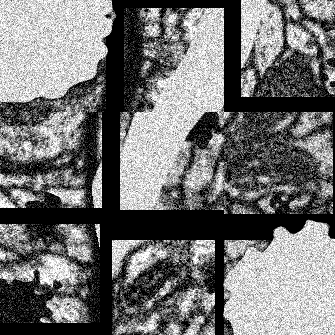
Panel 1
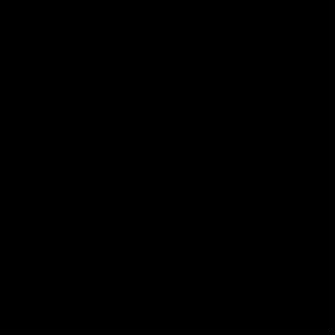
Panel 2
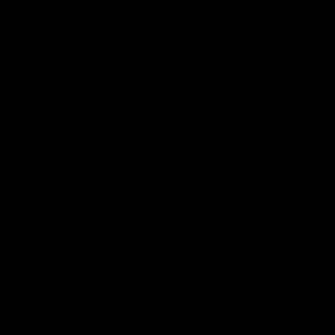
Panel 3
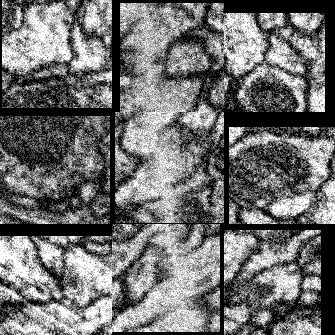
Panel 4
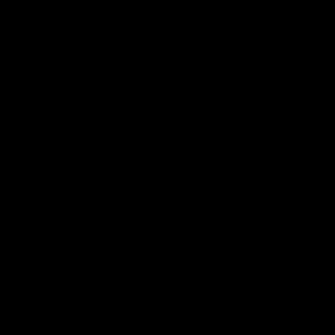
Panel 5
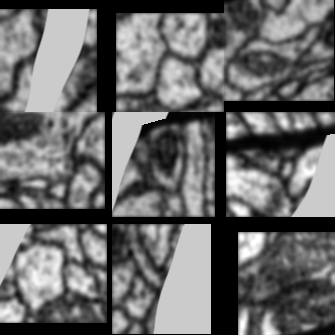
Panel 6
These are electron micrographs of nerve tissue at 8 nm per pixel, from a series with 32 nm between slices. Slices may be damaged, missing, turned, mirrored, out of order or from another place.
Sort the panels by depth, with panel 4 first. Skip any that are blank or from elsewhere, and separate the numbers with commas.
4, 1, 6

